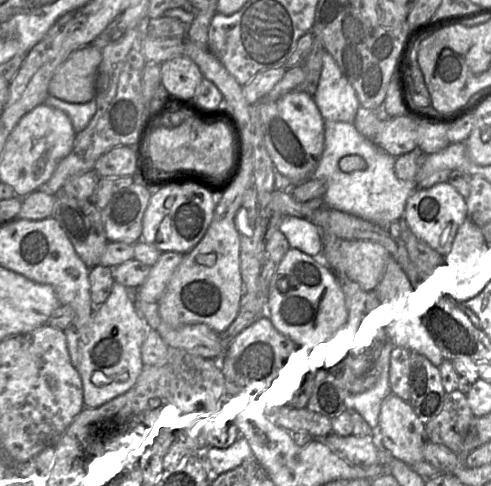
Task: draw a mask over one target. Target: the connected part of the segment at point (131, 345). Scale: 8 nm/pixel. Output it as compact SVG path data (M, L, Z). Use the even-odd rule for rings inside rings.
M114 281L104 304L95 308L81 340L78 373L83 387L84 407L96 409L130 391L143 370L141 349L148 327L134 306L133 290Z

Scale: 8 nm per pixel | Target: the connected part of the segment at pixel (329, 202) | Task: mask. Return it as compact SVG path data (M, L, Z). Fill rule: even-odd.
M325 121L324 150L309 179L326 184L323 196L325 206L360 217L380 227L389 227L403 217L408 198L418 189L416 181L403 181L397 177L396 158L363 136L353 123Z

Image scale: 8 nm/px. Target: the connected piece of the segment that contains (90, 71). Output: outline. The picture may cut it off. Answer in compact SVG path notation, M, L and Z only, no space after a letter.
M86 45L71 53L51 78L49 95L76 104L94 99L101 50L94 45Z

